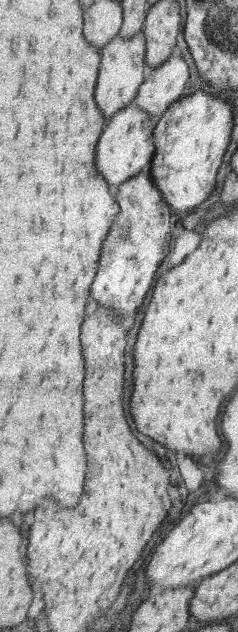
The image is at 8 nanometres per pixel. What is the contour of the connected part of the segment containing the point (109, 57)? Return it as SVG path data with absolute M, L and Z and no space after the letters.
M144 31L131 37L117 36L103 49L102 64L96 89L96 100L107 119L111 119L118 111L133 103L139 90L146 81L149 67L146 61L147 36Z

